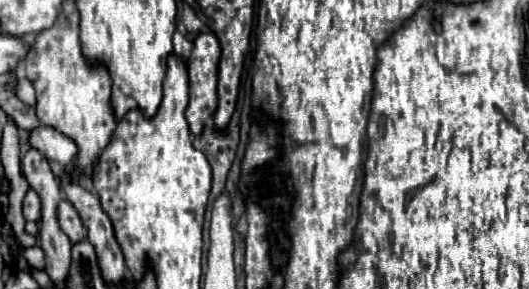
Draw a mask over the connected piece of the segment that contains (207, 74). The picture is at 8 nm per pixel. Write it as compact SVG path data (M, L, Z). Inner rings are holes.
M201 33L195 39L189 69L189 105L185 111L193 135L201 135L205 121L217 109L217 65L221 57L219 41L213 33Z

